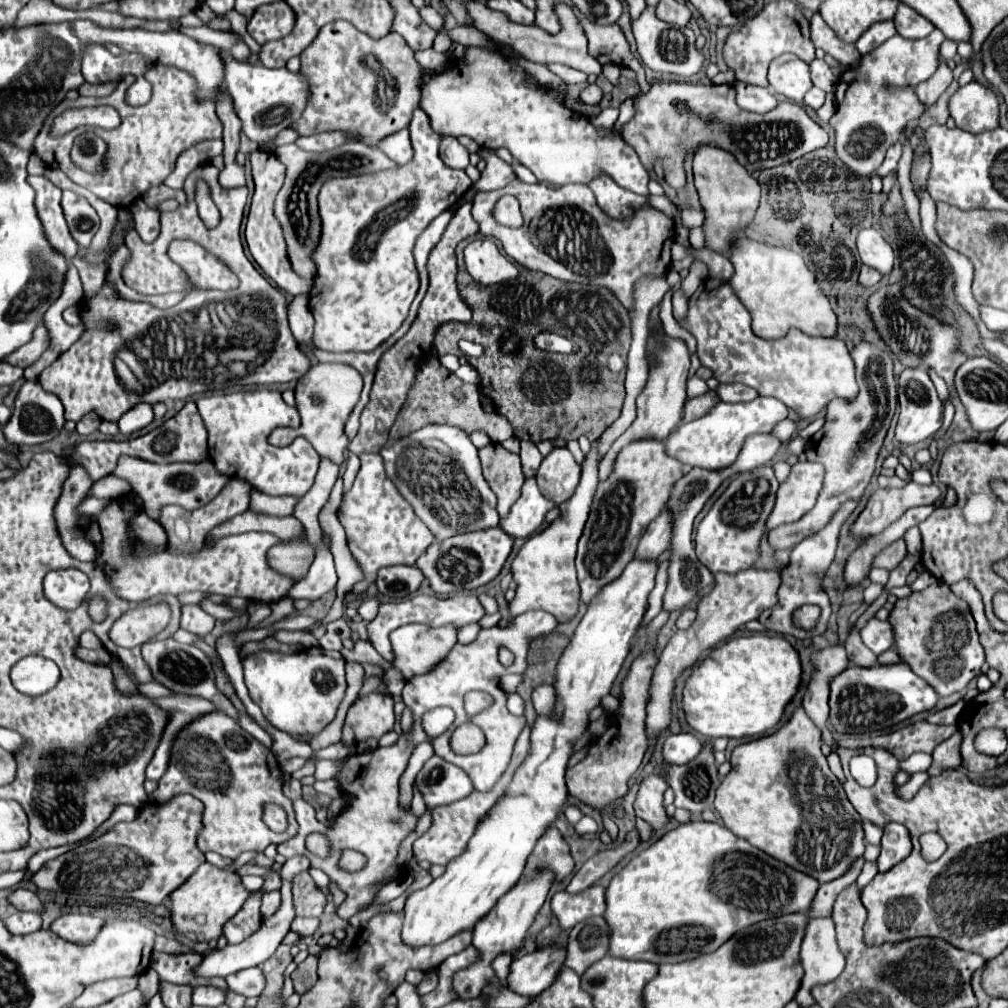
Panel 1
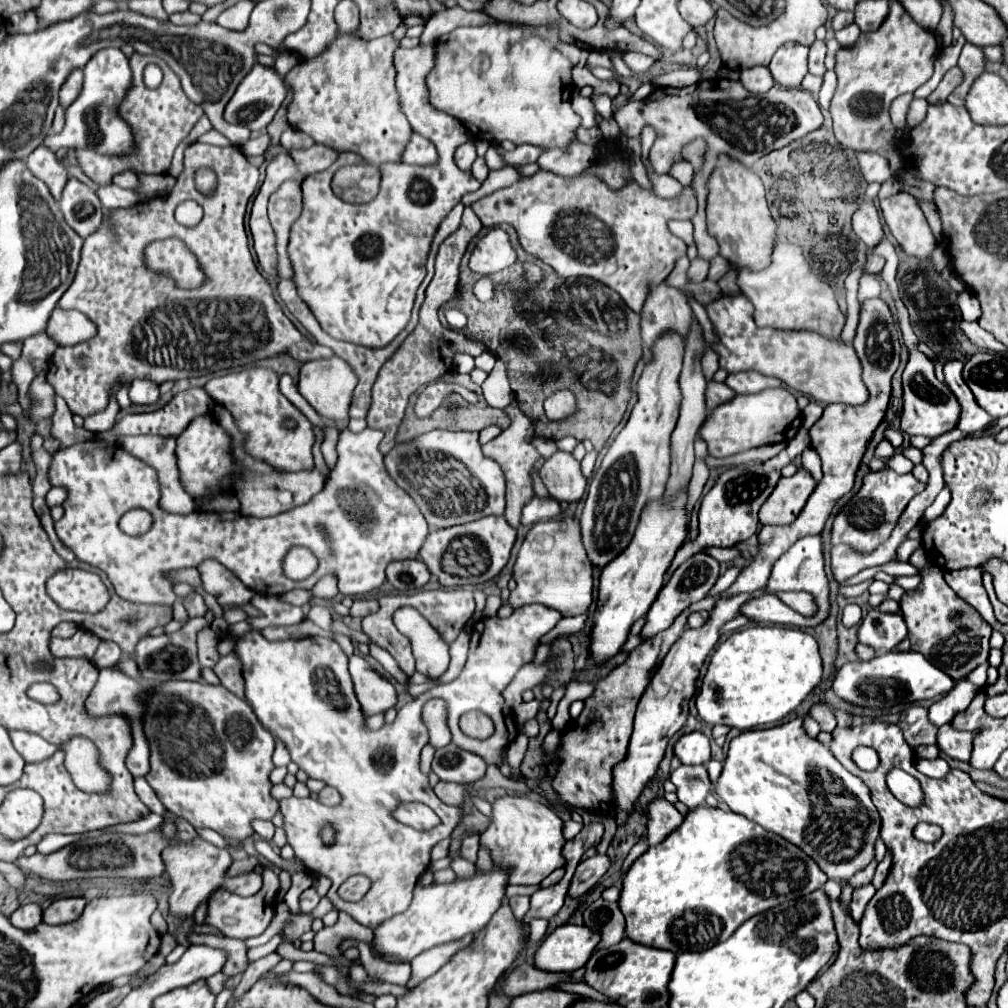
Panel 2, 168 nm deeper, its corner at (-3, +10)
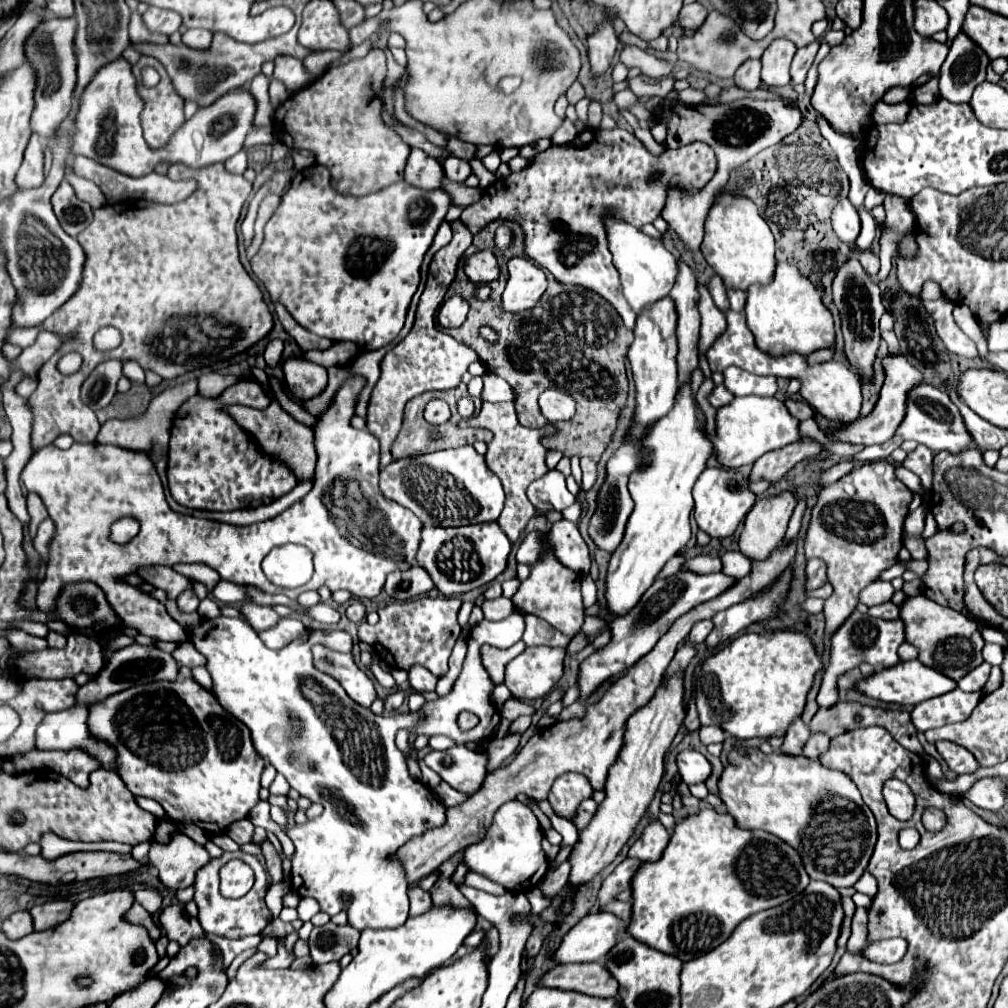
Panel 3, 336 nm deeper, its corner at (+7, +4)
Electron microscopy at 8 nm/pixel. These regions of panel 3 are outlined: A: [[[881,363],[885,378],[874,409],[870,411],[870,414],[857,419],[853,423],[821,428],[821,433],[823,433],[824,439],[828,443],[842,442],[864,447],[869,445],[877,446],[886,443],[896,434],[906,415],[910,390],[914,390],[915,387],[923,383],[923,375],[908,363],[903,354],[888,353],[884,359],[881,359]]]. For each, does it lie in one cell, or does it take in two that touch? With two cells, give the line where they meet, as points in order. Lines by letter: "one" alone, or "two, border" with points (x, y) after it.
A: one

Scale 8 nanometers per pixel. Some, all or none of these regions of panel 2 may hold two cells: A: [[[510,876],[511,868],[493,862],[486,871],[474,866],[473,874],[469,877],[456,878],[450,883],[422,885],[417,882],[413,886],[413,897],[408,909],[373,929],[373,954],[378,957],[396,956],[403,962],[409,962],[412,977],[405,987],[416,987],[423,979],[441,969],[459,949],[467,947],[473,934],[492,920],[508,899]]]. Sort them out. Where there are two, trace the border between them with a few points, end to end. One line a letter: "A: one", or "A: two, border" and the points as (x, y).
A: two, border (472, 934), (468, 933), (459, 939), (435, 944), (413, 956), (408, 961)

